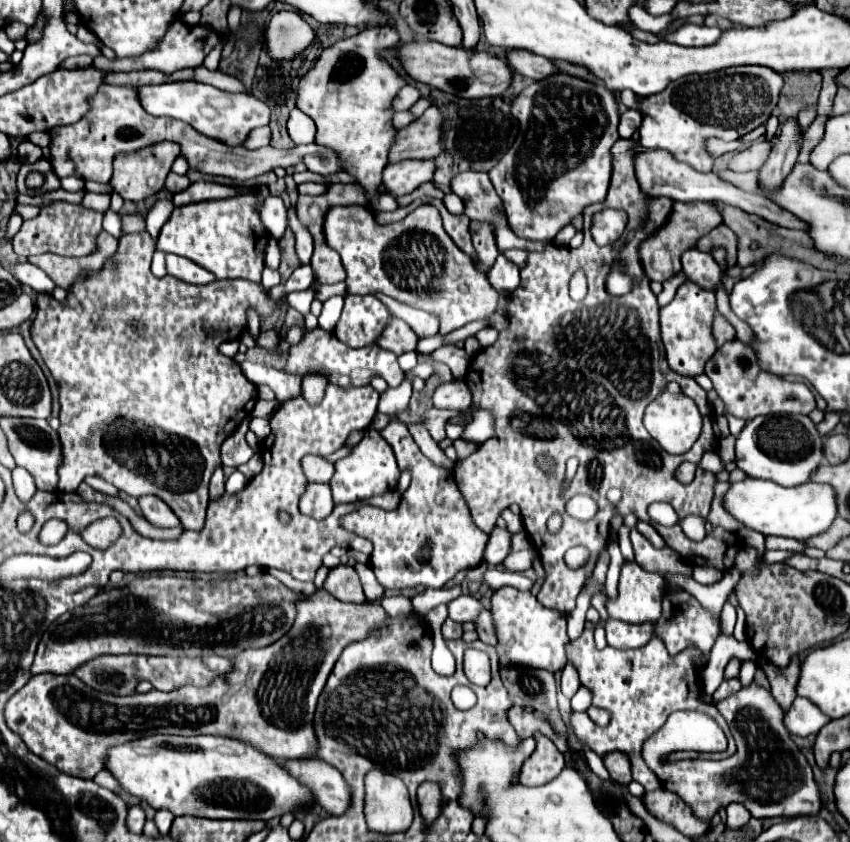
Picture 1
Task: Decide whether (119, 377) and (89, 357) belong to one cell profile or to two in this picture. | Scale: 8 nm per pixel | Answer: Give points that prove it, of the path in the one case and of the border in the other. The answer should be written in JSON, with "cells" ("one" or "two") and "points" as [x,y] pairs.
{"cells":"one","points":[[108,367]]}

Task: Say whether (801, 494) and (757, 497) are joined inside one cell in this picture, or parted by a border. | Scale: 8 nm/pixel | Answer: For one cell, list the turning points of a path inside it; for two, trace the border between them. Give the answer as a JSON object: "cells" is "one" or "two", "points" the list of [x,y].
{"cells":"one","points":[[780,504]]}

